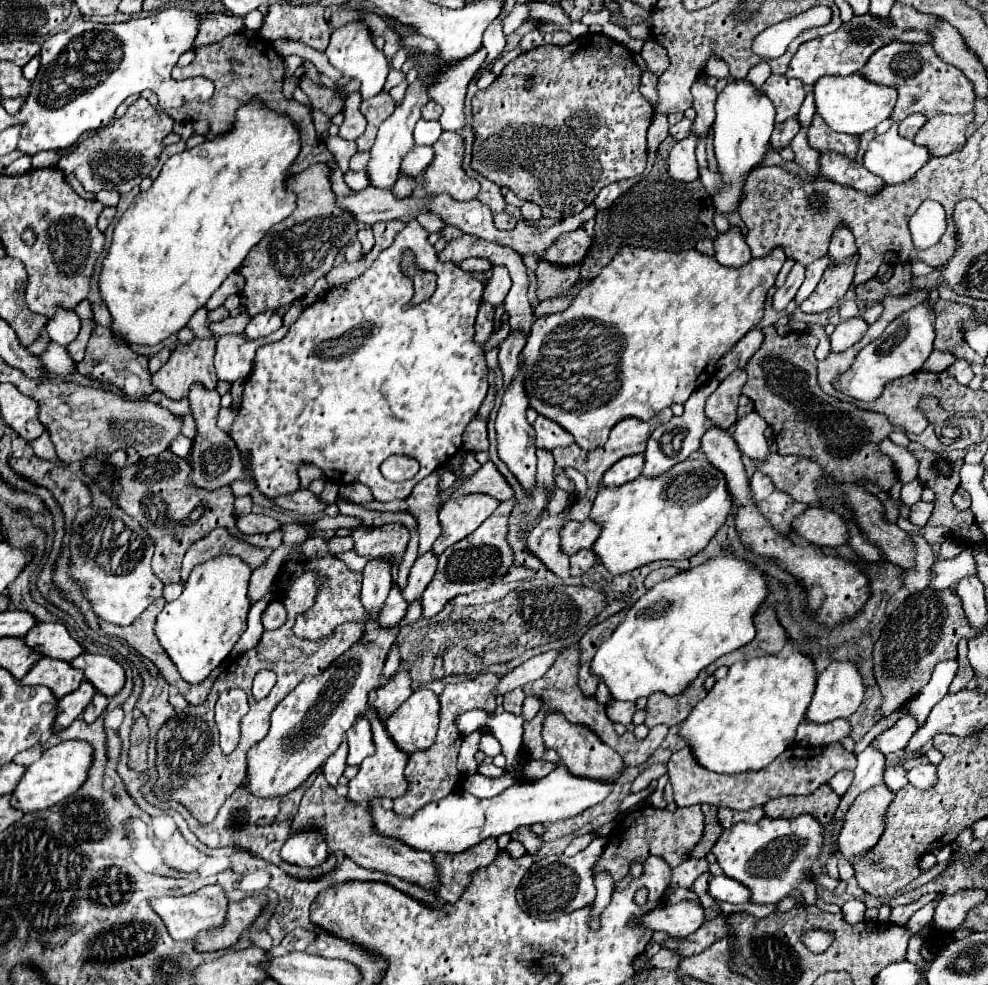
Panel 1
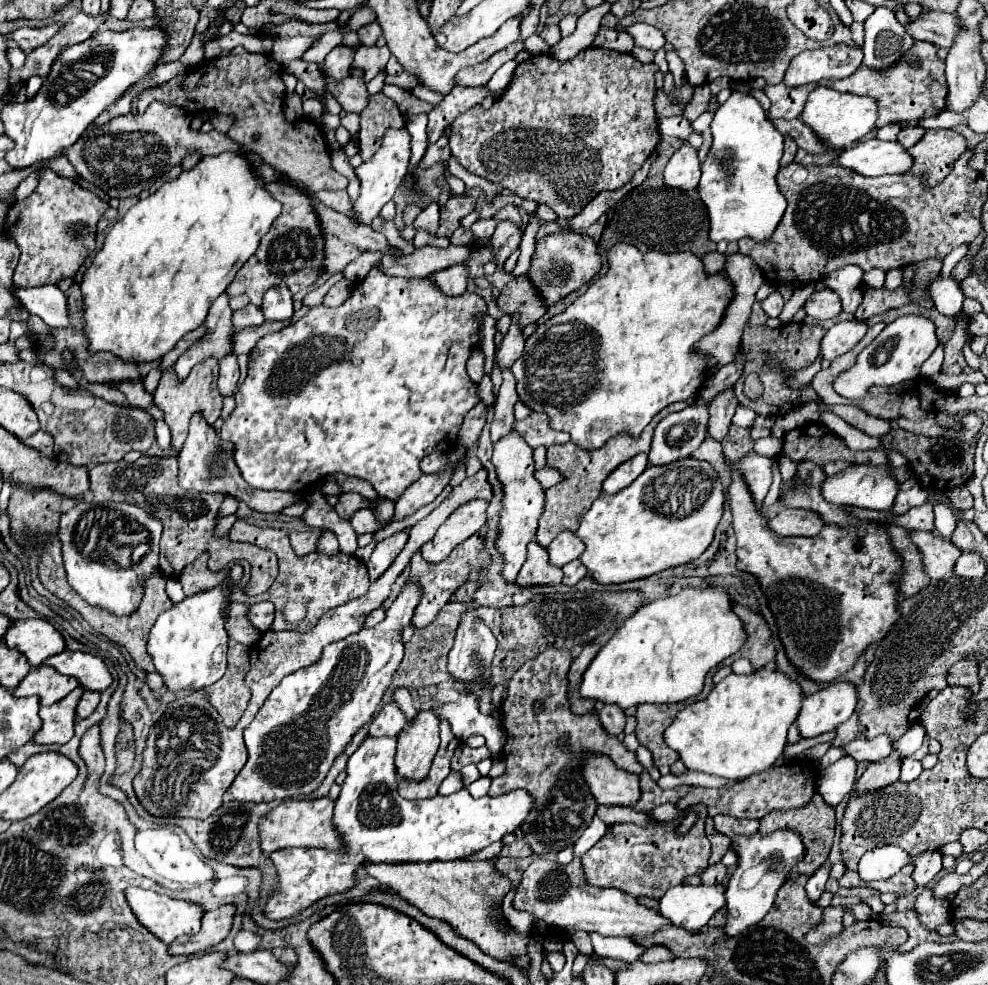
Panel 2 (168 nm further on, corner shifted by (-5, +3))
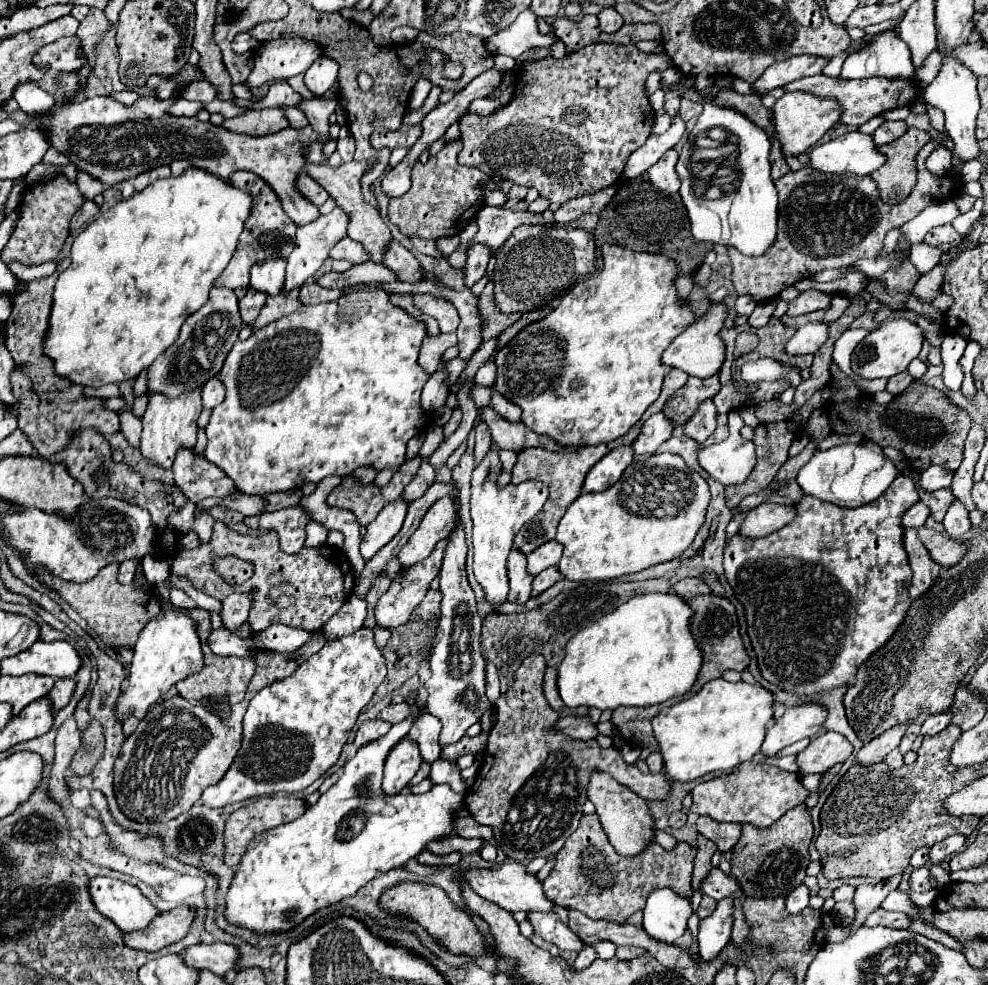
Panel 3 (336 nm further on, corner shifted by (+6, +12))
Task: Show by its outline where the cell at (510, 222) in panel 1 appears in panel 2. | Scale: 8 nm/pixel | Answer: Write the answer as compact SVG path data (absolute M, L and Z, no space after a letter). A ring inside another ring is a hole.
M500 220L496 230L494 230L494 236L492 236L492 246L498 254L498 270L502 270L506 258L518 250L520 246L520 240L524 236L524 228L512 220Z

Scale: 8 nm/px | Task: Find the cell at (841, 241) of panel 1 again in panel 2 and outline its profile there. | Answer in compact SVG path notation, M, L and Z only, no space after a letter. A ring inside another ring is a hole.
M846 264L834 272L830 272L822 282L832 288L834 292L838 292L838 296L842 298L842 308L848 314L854 314L860 300L862 300L862 268L858 264Z

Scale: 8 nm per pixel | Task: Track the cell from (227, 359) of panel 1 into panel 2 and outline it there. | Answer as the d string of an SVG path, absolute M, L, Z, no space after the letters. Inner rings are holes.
M228 354L220 360L220 376L218 376L218 390L222 396L234 394L236 384L240 378L240 366L236 354Z

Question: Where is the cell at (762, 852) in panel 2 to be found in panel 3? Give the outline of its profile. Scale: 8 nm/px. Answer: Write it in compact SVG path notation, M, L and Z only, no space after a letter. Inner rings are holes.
M723 899L723 901L719 901L715 913L701 921L699 953L705 963L719 957L721 949L729 943L729 939L731 939L731 913L733 913L733 903L729 899Z

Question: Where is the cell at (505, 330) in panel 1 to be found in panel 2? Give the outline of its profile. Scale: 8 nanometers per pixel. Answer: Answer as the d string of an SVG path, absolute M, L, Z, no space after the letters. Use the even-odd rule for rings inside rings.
M480 349L472 351L470 358L466 364L467 372L473 382L480 383L484 376L485 356Z

